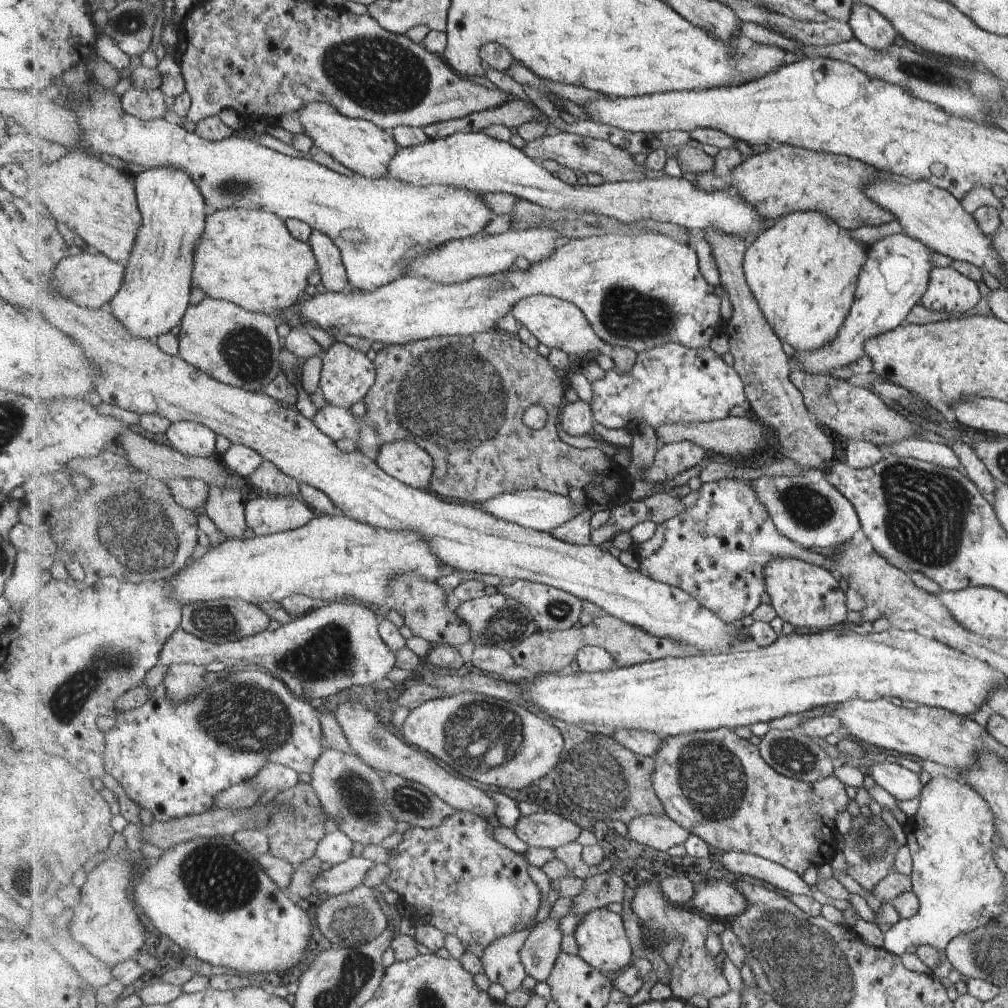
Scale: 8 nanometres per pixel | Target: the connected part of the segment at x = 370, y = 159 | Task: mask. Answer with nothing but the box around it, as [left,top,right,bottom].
[296,102,400,179]

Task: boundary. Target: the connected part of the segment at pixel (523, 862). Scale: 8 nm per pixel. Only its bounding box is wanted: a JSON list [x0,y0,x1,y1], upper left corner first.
[387,811,541,958]

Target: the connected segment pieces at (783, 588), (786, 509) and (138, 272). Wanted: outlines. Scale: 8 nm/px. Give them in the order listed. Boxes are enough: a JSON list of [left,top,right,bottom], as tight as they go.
[[766,558,848,631],[751,472,862,549],[107,167,206,340]]

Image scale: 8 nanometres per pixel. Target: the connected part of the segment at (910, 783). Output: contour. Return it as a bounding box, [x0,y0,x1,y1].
[866,761,922,801]

